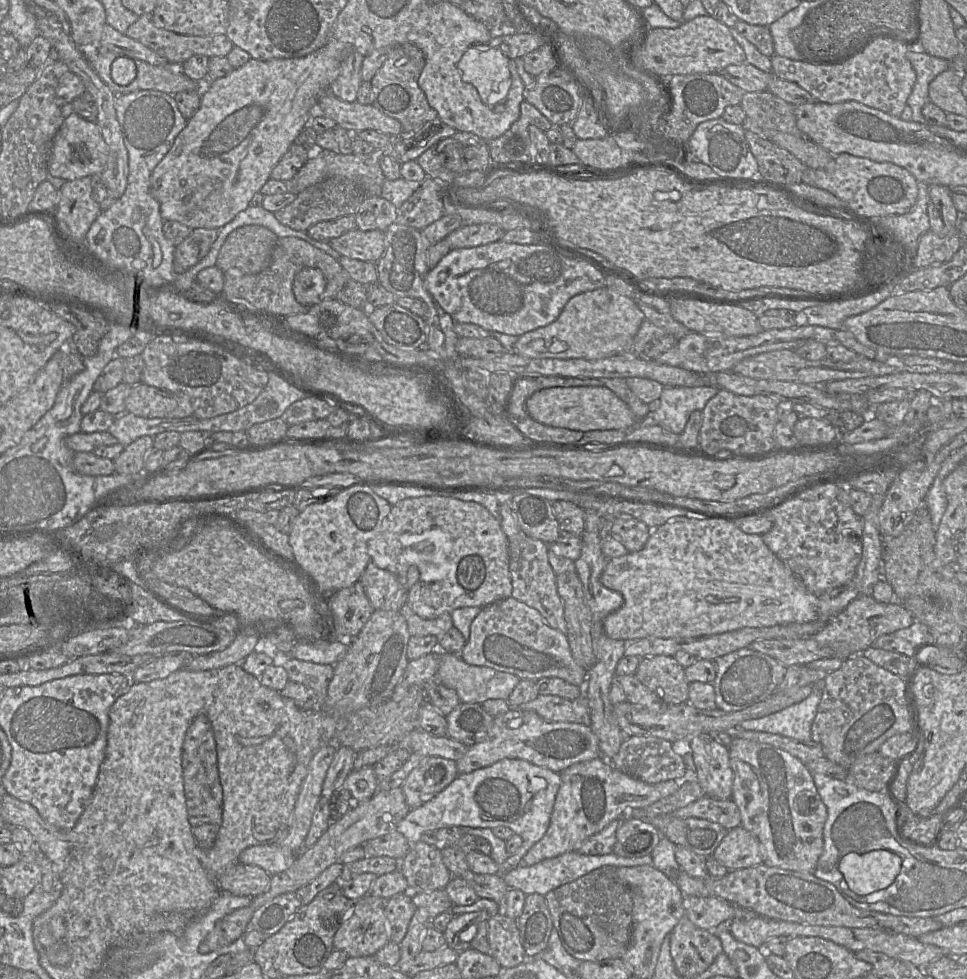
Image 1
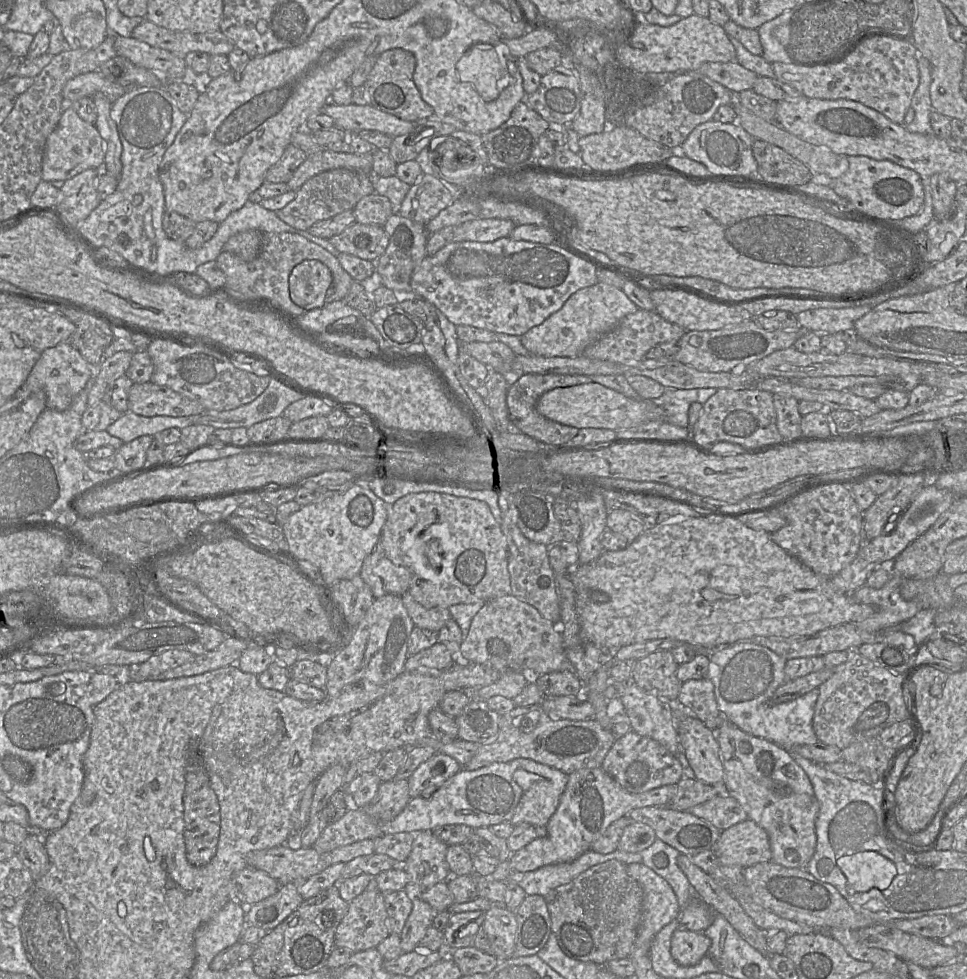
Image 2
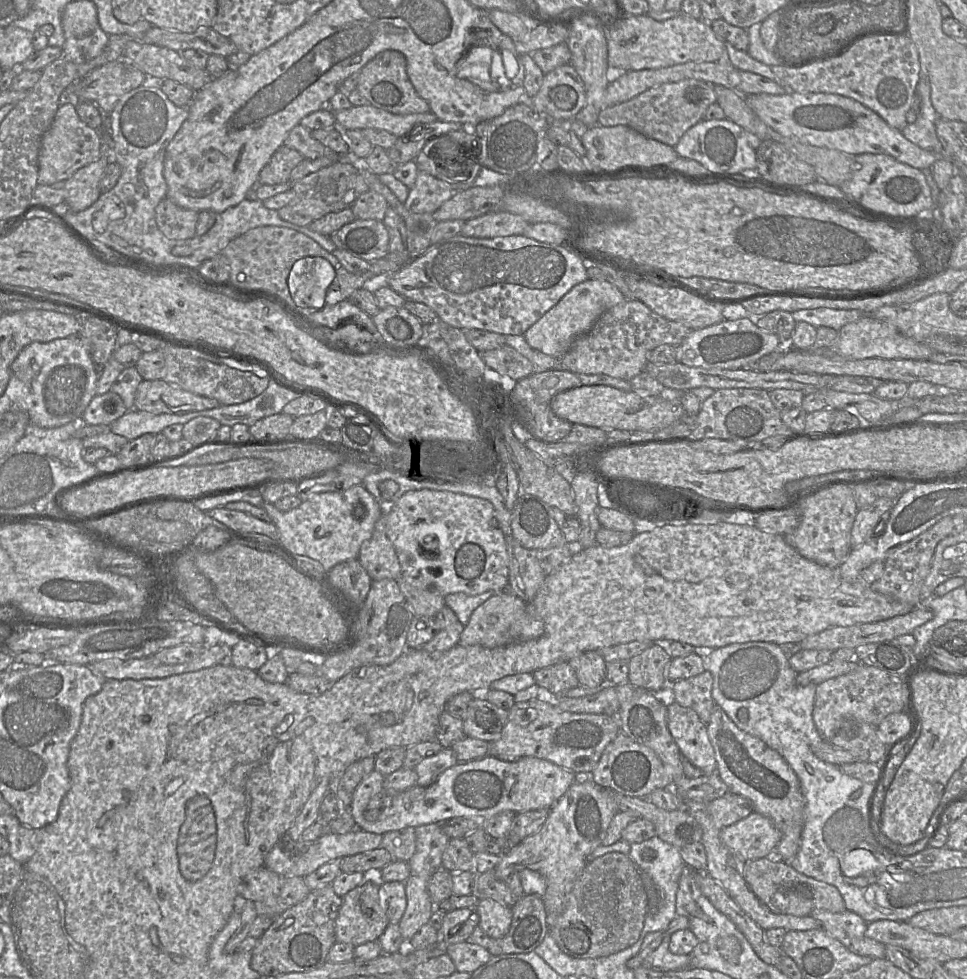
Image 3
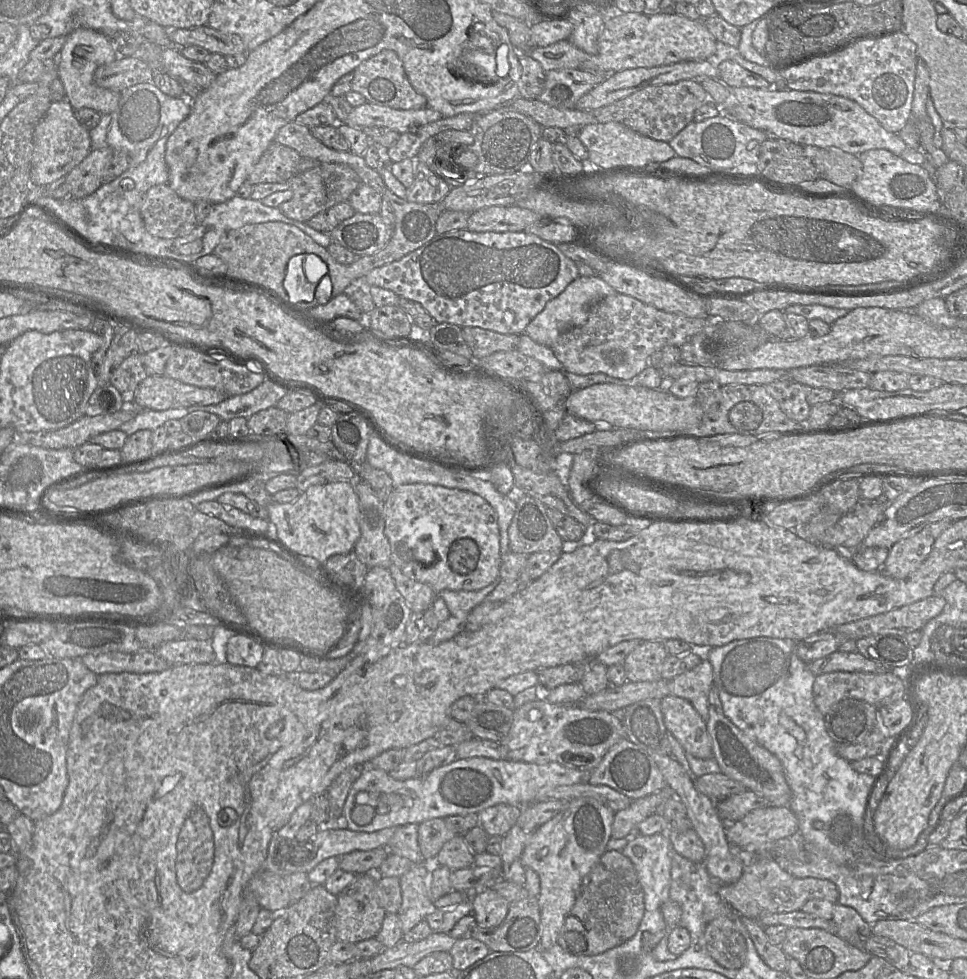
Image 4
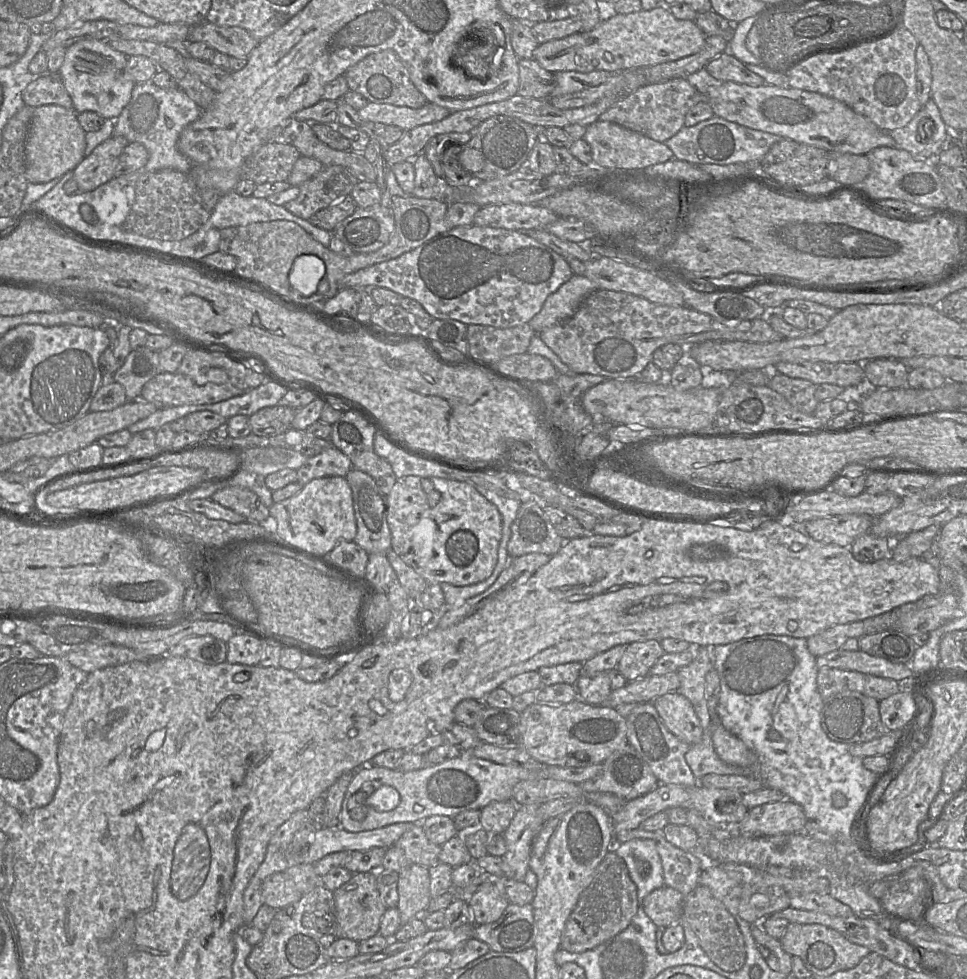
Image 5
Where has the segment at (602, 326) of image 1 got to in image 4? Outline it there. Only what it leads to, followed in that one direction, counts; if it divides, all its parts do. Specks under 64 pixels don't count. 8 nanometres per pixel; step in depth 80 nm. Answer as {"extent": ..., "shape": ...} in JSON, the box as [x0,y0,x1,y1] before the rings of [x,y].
{"extent":[524,275,618,347],"shape":[[[599,275],[579,276],[558,296],[546,303],[544,309],[528,324],[524,333],[537,343],[551,347],[561,333],[587,321],[589,311],[596,301],[615,293],[618,292]]]}

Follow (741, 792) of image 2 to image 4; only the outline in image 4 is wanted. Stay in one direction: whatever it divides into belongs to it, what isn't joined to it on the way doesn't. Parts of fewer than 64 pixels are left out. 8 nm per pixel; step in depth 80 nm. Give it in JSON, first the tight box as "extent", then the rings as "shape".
{"extent":[706,684,792,807],"shape":[[[713,684],[708,697],[709,718],[706,722],[712,742],[713,757],[721,773],[743,784],[747,790],[765,799],[772,807],[789,807],[792,792],[781,761],[769,750],[744,734],[724,714],[719,691]]]}

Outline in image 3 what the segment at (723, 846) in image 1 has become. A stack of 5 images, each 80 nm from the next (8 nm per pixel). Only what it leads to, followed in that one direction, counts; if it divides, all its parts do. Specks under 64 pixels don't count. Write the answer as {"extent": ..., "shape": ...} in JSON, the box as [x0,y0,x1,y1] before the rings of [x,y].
{"extent":[720,811,781,861],"shape":[[[753,811],[746,818],[720,831],[721,841],[745,861],[771,857],[781,832],[766,816]]]}

